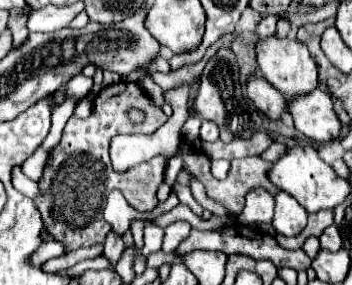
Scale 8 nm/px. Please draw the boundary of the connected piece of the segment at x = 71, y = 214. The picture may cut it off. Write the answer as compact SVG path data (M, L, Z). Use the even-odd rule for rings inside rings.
M115 83L101 89L101 93L95 97L93 113L87 119L79 119L75 115L69 119L69 123L63 129L63 137L59 145L53 149L43 177L39 181L41 195L35 199L35 205L43 215L45 229L55 239L63 241L67 249L103 243L107 233L111 231L111 225L103 219L103 207L109 191L113 189L119 189L133 209L141 213L153 210L157 205L155 193L163 183L167 159L163 155L155 155L151 161L141 163L125 173L115 173L109 161L109 141L119 133L151 135L165 121L167 115L151 103L147 93L137 83ZM127 107L139 107L141 111L145 111L145 123L139 127L131 125L125 117Z

